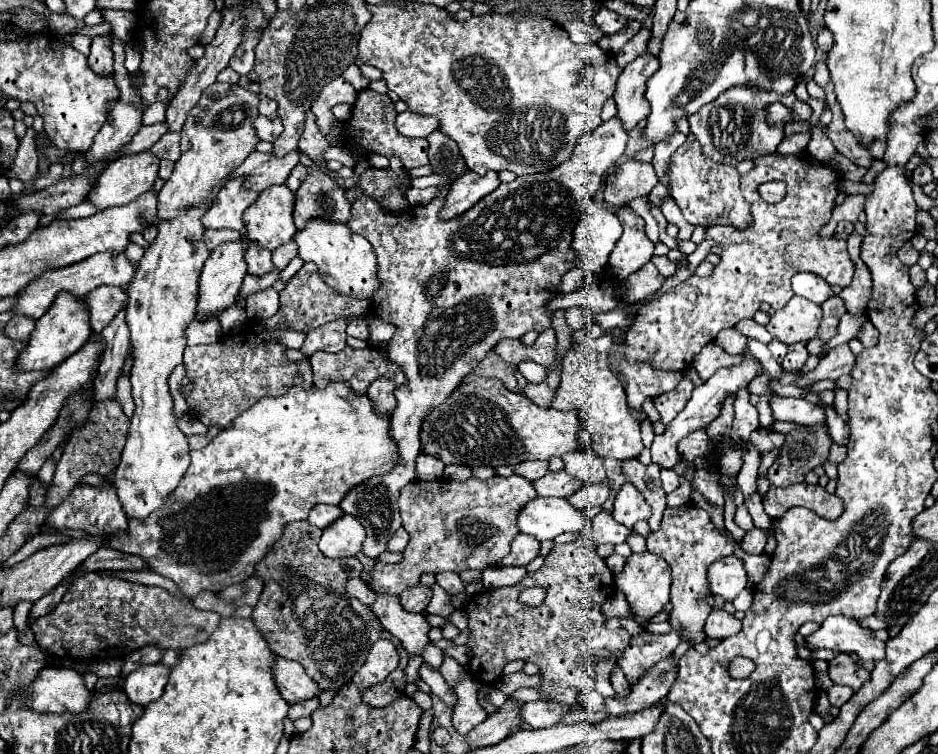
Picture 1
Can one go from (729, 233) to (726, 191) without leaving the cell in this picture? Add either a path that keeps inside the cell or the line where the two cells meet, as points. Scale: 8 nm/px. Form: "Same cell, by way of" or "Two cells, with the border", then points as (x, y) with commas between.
Two cells, with the border (707, 228), (728, 224), (734, 224), (738, 228), (745, 228), (748, 227), (748, 224), (752, 223), (750, 207), (743, 199), (740, 190), (740, 176)

